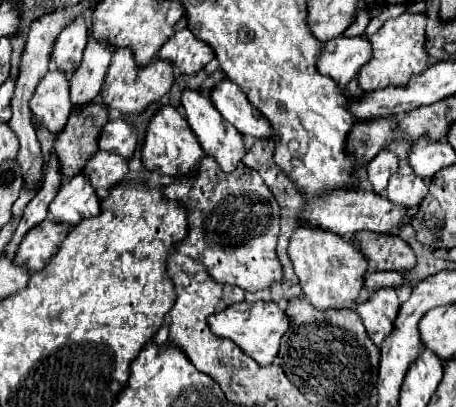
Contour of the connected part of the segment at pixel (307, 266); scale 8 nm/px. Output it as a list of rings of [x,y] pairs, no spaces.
[[[303,226],[297,228],[289,240],[287,254],[293,262],[293,270],[299,278],[305,298],[317,310],[329,308],[353,308],[355,298],[363,288],[363,276],[367,272],[367,260],[361,252],[347,242],[343,236],[335,232],[317,228],[317,226]]]

